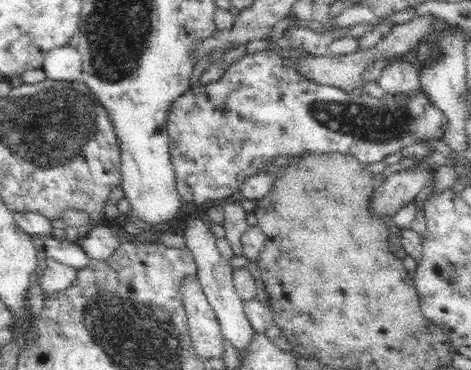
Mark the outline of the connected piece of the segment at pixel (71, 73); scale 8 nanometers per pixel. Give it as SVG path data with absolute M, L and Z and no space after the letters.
M70 45L53 48L44 56L42 70L54 81L79 81L82 78L82 61L79 51Z

